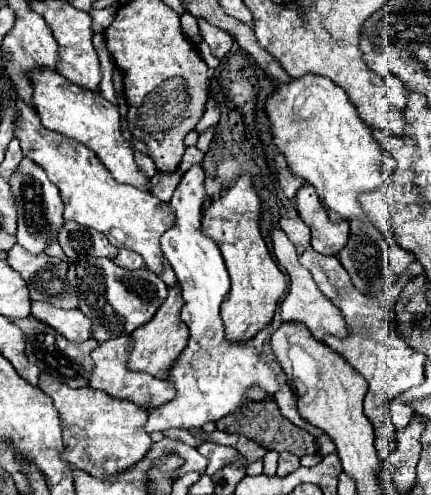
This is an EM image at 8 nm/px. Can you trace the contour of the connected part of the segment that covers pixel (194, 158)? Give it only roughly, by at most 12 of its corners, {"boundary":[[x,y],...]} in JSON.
{"boundary":[[196,146],[187,147],[179,165],[185,173],[202,163],[205,154]]}

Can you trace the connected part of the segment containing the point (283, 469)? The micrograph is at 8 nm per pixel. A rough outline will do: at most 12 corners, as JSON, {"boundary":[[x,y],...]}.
{"boundary":[[282,453],[278,461],[278,473],[284,475],[300,467],[300,457]]}

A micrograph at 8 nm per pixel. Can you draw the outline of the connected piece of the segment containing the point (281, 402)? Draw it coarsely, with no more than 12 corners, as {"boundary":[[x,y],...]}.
{"boundary":[[280,379],[274,401],[280,411],[298,427],[308,429],[314,437],[322,429],[310,425],[298,415],[294,391]]}

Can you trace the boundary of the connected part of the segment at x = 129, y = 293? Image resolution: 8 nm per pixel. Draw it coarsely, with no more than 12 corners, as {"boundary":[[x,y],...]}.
{"boundary":[[112,259],[70,263],[100,343],[146,325],[168,291]]}

